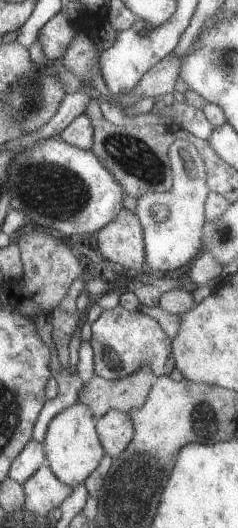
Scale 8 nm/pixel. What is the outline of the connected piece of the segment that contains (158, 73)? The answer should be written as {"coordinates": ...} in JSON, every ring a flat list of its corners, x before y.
{"coordinates":[[174,53,165,56,148,70,129,95,158,98,174,92,174,85,179,78,184,59,183,56,175,56]]}

